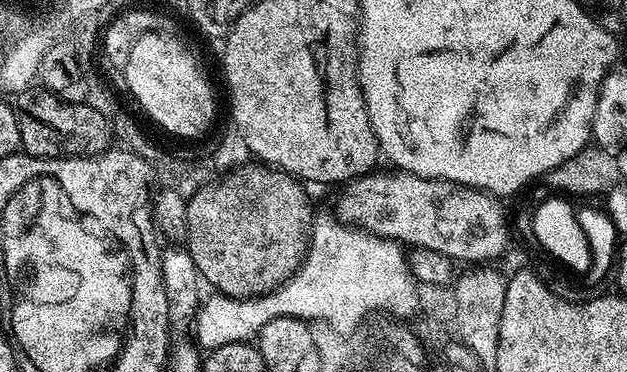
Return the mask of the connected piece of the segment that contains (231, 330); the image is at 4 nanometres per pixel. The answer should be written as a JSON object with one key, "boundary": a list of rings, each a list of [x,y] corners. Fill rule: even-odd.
{"boundary":[[[331,217],[331,219],[318,218],[314,222],[311,228],[311,238],[309,240],[309,250],[305,253],[305,262],[301,264],[301,268],[298,269],[295,274],[292,275],[283,284],[283,286],[277,288],[276,291],[272,291],[269,295],[259,295],[256,299],[231,299],[227,295],[220,293],[210,294],[210,299],[200,304],[197,309],[195,316],[195,327],[197,323],[197,339],[196,342],[200,344],[202,348],[212,349],[214,347],[222,347],[228,343],[244,343],[246,341],[256,340],[257,334],[263,329],[263,325],[267,325],[267,321],[275,321],[275,317],[291,317],[292,319],[303,319],[306,321],[314,321],[313,319],[326,319],[331,326],[337,327],[337,331],[341,335],[349,335],[357,326],[361,323],[361,318],[364,315],[366,317],[372,316],[374,313],[384,312],[386,315],[398,315],[398,314],[409,314],[409,311],[413,310],[413,289],[412,280],[415,277],[415,271],[409,268],[409,263],[405,260],[402,244],[398,243],[396,239],[383,239],[380,235],[373,235],[370,231],[364,229],[358,229],[356,226],[343,223],[337,217]]]}

